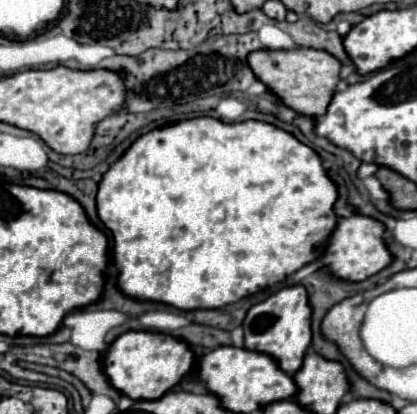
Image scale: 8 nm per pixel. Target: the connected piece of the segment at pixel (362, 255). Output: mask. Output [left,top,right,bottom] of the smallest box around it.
[319,213,391,281]

